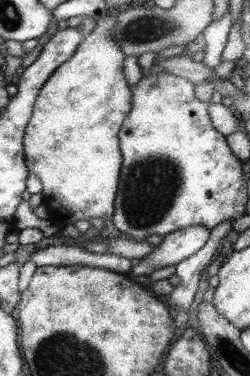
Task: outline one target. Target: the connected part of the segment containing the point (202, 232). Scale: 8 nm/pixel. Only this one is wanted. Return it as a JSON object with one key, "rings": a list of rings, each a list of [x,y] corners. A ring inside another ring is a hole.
{"rings":[[[189,226],[166,234],[163,240],[139,264],[131,268],[136,275],[151,274],[166,266],[179,264],[201,250],[211,231],[203,226]]]}

